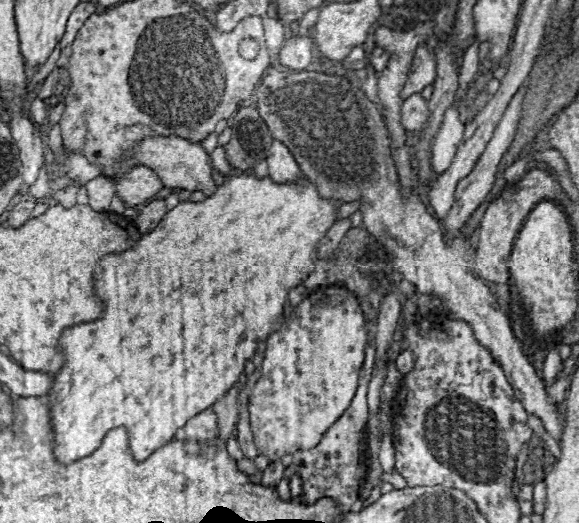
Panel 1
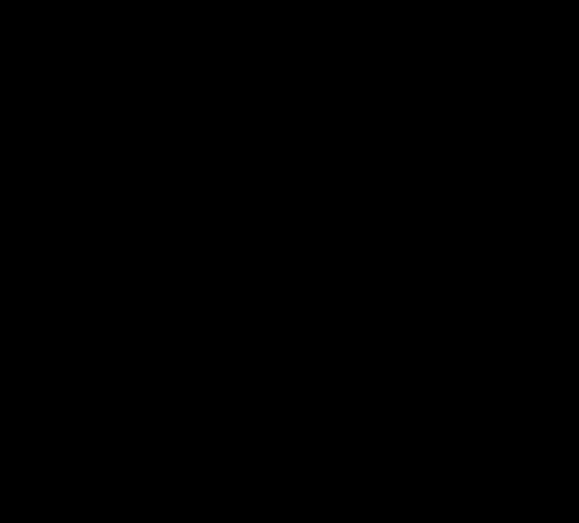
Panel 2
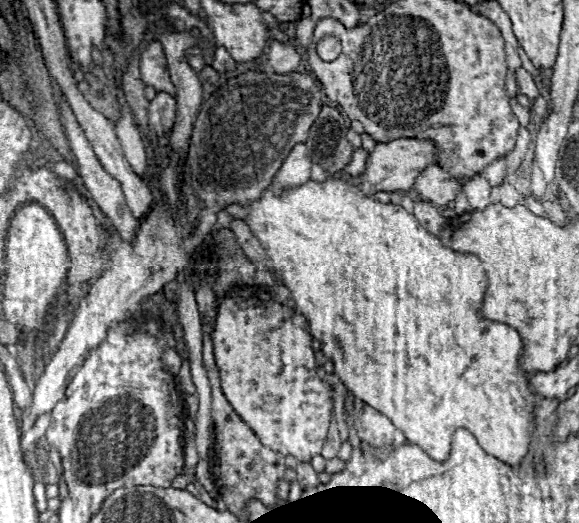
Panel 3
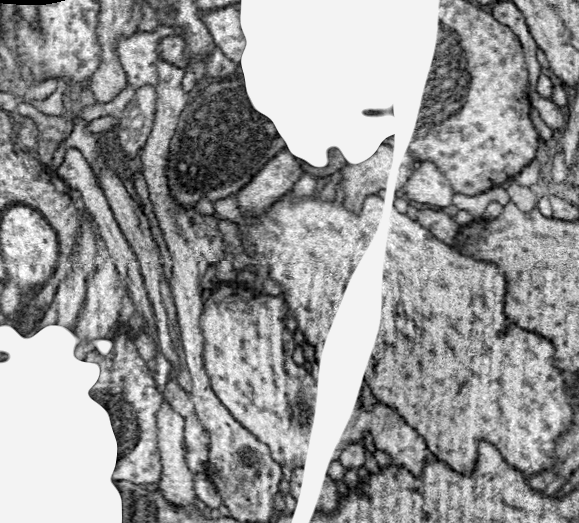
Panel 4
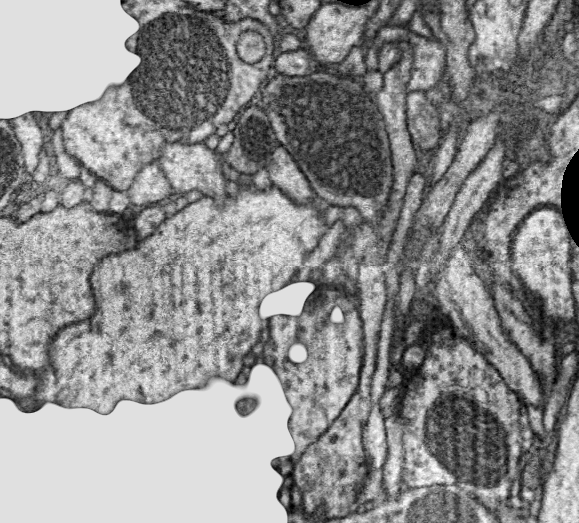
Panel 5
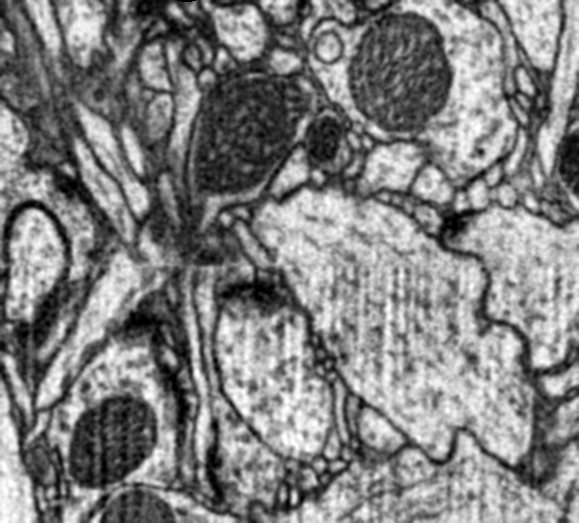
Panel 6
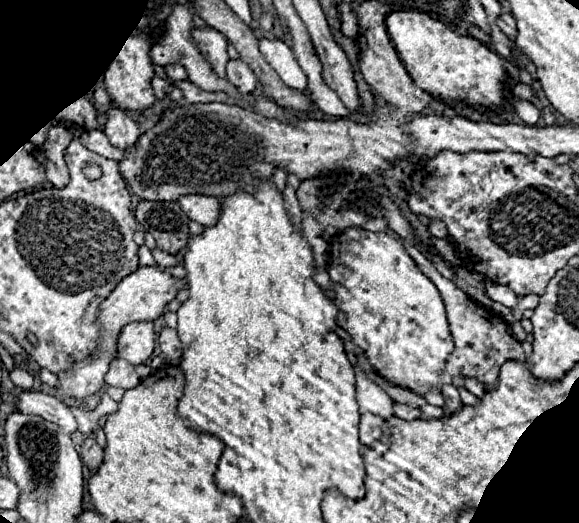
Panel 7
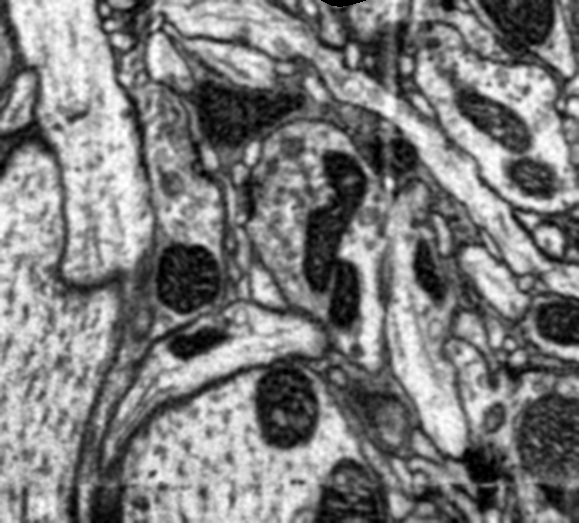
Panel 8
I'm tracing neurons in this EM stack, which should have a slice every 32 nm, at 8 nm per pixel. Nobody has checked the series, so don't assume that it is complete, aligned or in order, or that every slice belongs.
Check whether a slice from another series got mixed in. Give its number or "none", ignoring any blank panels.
8

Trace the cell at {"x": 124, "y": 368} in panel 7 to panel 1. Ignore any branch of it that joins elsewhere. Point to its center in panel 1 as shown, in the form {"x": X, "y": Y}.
{"x": 100, "y": 190}

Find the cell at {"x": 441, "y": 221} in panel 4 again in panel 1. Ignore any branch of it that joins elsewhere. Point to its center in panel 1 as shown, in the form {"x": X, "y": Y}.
{"x": 146, "y": 221}

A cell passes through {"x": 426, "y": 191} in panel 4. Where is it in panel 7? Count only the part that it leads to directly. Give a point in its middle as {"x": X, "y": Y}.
{"x": 137, "y": 341}

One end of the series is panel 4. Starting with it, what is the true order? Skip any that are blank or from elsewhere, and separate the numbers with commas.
4, 5, 6, 3, 1, 7

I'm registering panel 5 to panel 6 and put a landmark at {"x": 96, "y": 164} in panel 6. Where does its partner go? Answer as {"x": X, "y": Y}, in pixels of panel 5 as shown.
{"x": 482, "y": 164}

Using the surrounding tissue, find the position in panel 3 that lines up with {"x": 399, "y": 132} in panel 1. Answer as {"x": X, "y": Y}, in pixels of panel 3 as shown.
{"x": 179, "y": 132}

